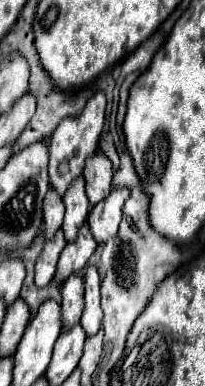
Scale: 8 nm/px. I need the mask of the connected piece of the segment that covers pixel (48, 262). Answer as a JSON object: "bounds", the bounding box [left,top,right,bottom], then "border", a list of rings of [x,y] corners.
{"bounds":[36,230,66,288],"border":[[[62,230],[56,232],[56,236],[52,240],[44,242],[42,254],[36,260],[36,286],[38,288],[44,288],[52,280],[52,276],[56,272],[58,256],[60,256],[60,252],[62,252],[64,246],[66,246],[66,238],[64,238]]]}

